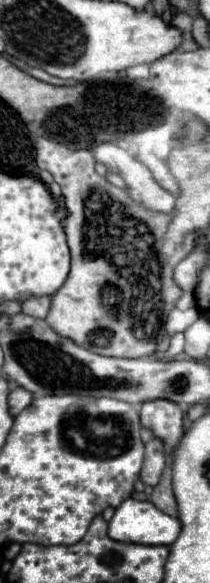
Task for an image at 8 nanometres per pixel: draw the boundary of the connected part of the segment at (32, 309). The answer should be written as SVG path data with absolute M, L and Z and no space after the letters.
M50 296L28 298L28 300L22 304L24 314L36 316L36 318L46 318L46 316L48 316L48 308L50 308Z

